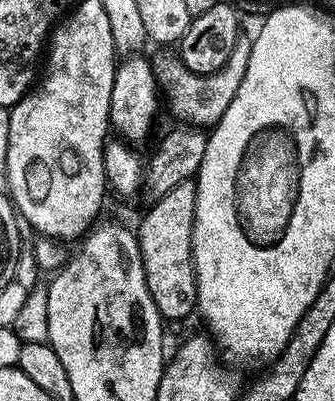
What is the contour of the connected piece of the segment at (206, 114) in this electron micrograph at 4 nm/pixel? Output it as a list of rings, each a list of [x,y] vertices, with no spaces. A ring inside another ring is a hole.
[[[243,33],[235,41],[235,49],[231,49],[231,57],[227,57],[227,65],[223,69],[215,69],[215,73],[191,73],[187,65],[183,65],[180,54],[165,55],[156,60],[158,88],[163,92],[163,103],[169,106],[171,114],[181,125],[212,128],[227,113],[227,105],[231,105],[235,93],[239,93],[239,84],[243,82],[243,73],[247,73],[247,61],[251,61],[252,38]]]

